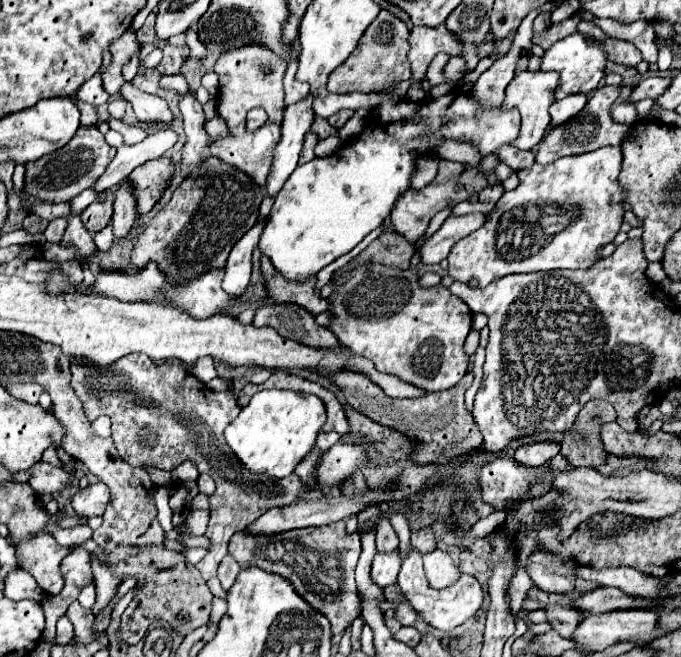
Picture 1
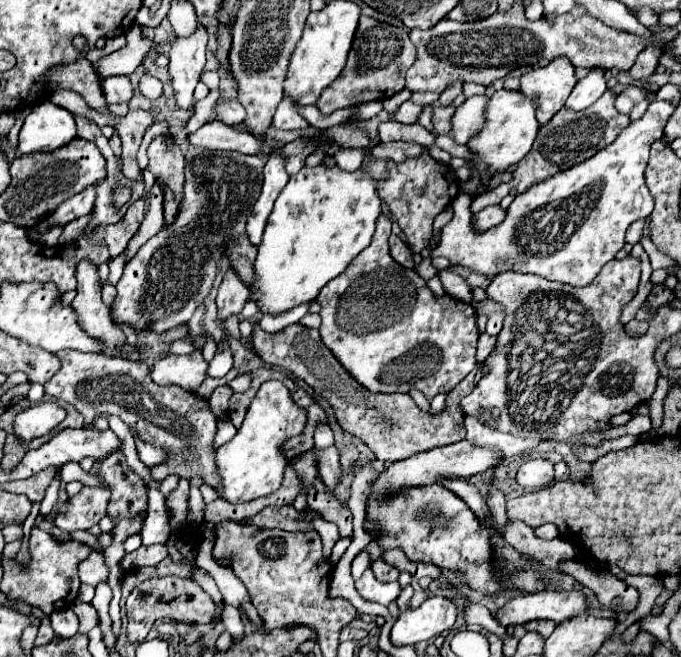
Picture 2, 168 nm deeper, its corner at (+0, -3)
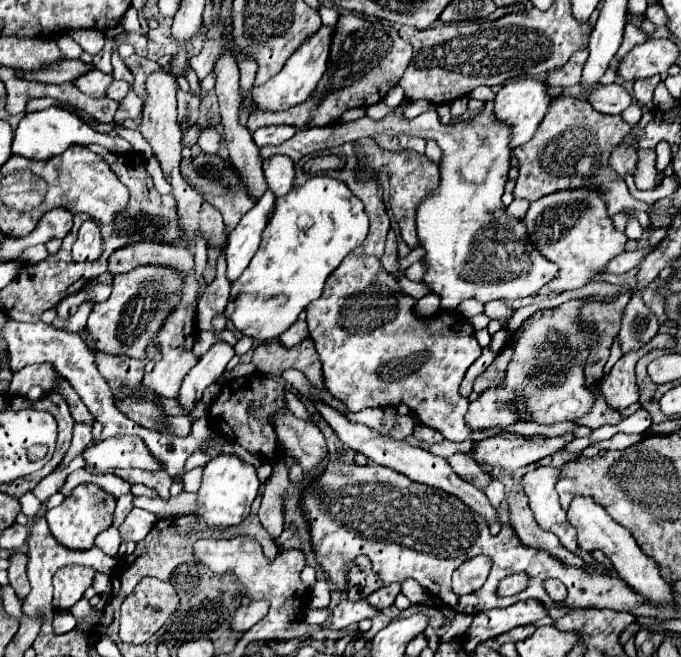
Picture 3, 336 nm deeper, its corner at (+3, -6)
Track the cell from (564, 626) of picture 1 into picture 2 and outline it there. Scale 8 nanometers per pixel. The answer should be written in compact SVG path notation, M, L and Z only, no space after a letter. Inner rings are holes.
M534 621L534 623L526 623L524 625L526 631L536 631L542 637L548 637L550 631L554 631L554 627L556 627L556 623L550 623L550 621Z

